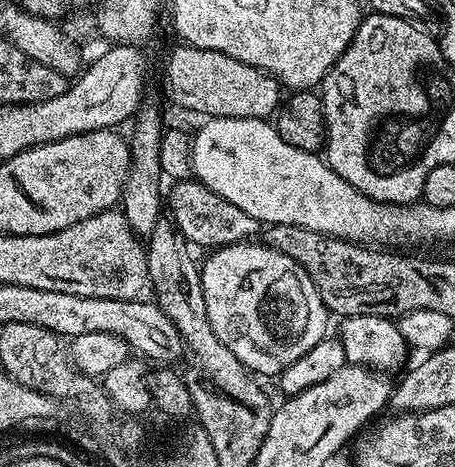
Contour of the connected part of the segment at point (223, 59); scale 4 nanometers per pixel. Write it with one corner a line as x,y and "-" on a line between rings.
185,43
177,46
166,61
166,70
162,73
162,85
166,93
182,109
190,113
203,113
203,118
211,117
260,117
269,118
279,108
280,86
274,74
266,73
263,69
252,67
248,63
240,63
240,59
232,59
220,51
198,49

